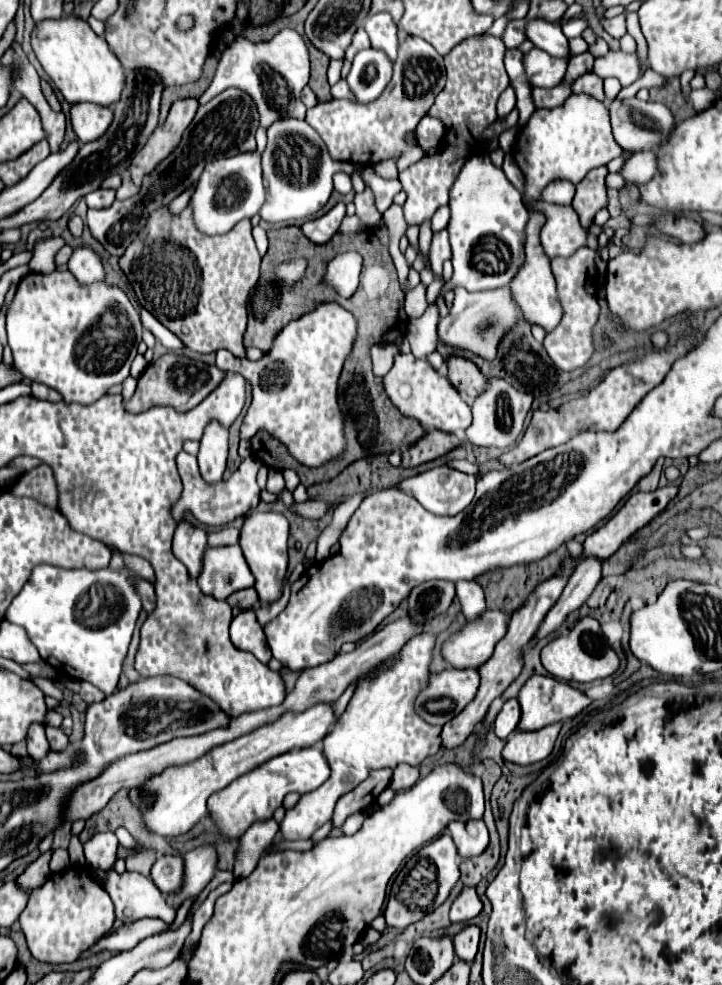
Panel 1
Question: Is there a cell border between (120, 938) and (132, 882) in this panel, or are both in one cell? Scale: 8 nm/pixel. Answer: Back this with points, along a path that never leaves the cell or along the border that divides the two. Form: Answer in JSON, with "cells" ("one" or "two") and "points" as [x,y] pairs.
{"cells":"two","points":[[122,925],[124,925],[125,923],[137,922],[138,920],[143,919],[160,919],[163,923],[167,924],[168,928]]}

